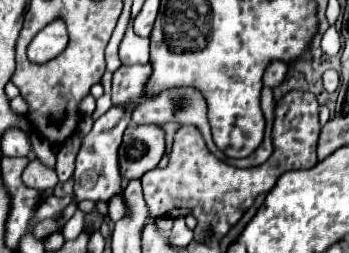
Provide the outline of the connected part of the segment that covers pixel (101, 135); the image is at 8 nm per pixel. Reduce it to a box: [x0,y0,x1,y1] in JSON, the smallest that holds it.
[59,103,133,227]

